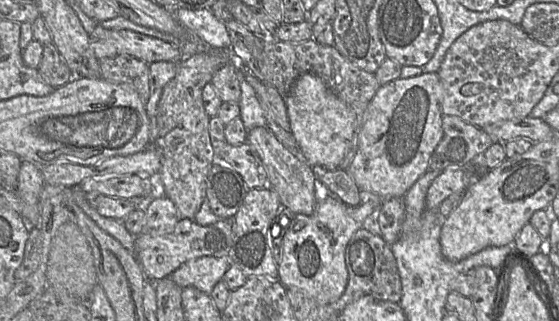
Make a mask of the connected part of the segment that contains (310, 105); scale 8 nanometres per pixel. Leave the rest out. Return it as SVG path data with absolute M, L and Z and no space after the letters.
M310 73L300 76L284 96L291 133L304 160L314 168L336 170L347 154L354 131L355 113L324 83Z

